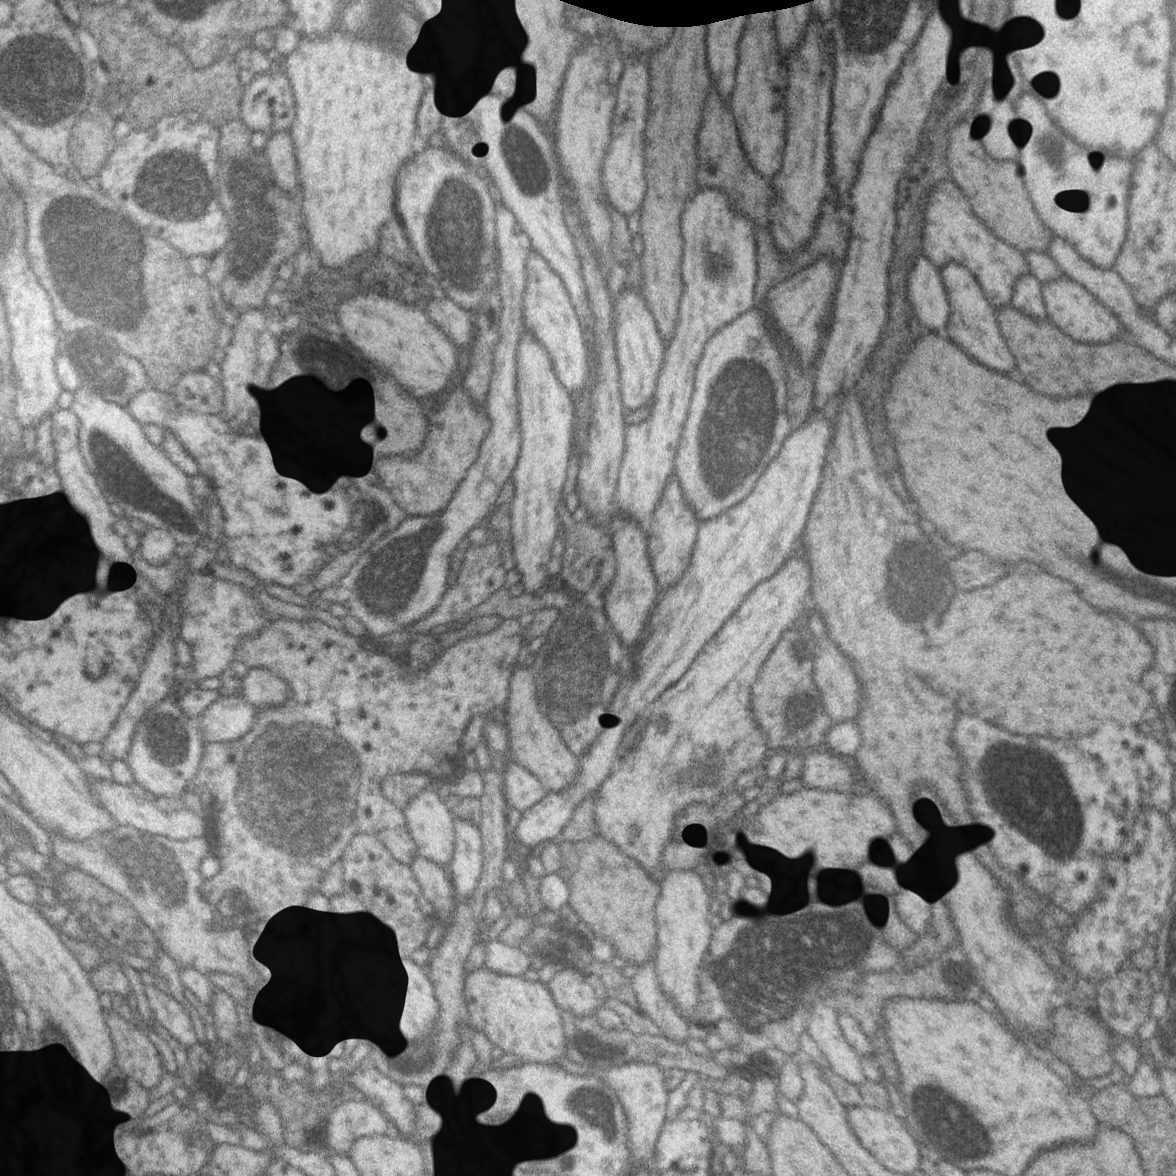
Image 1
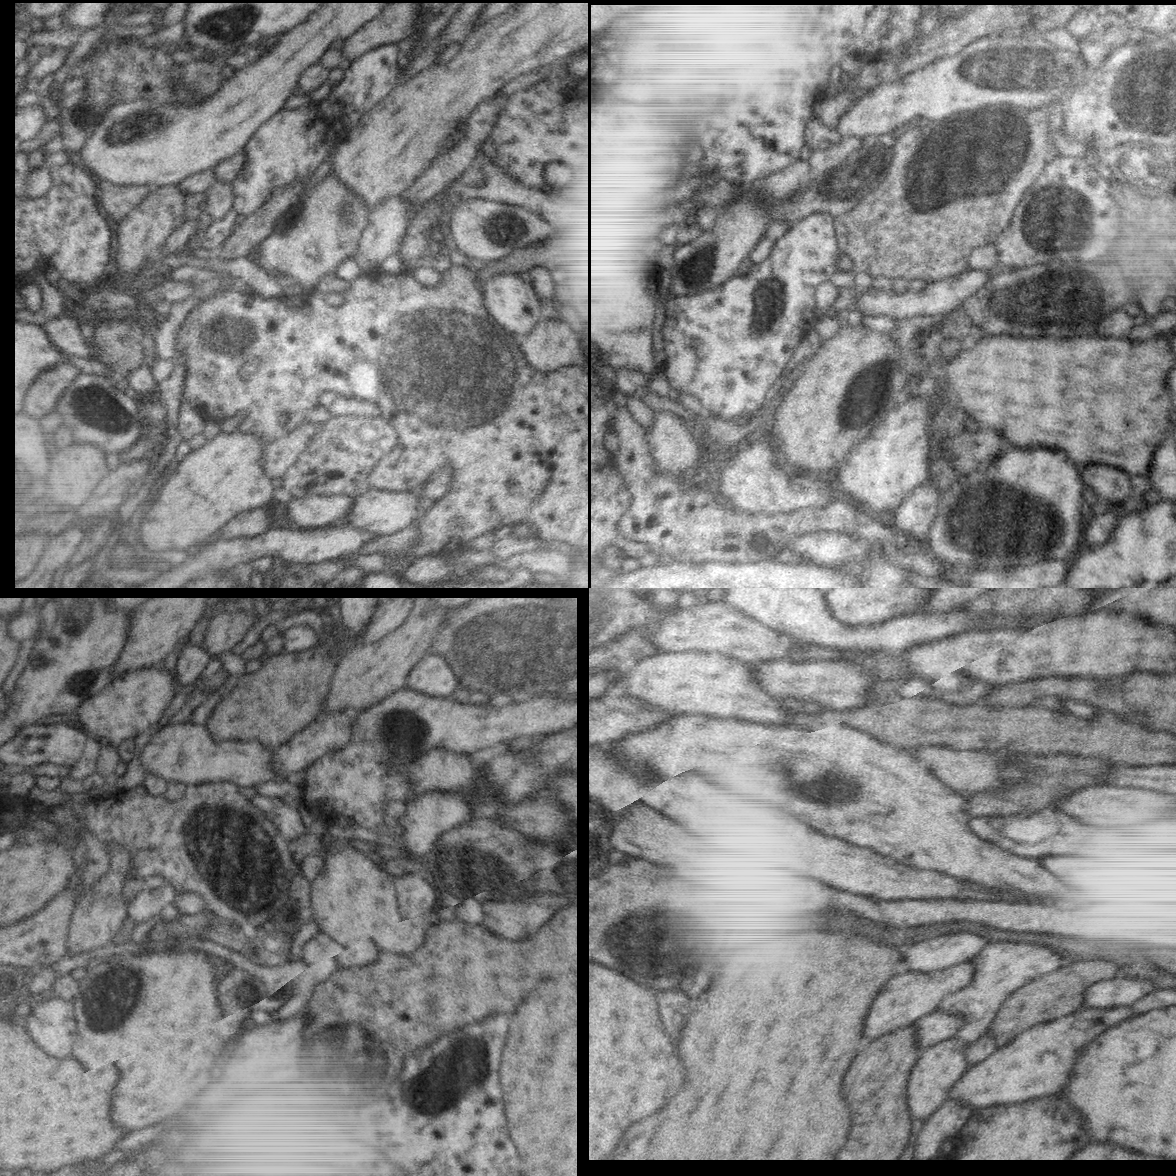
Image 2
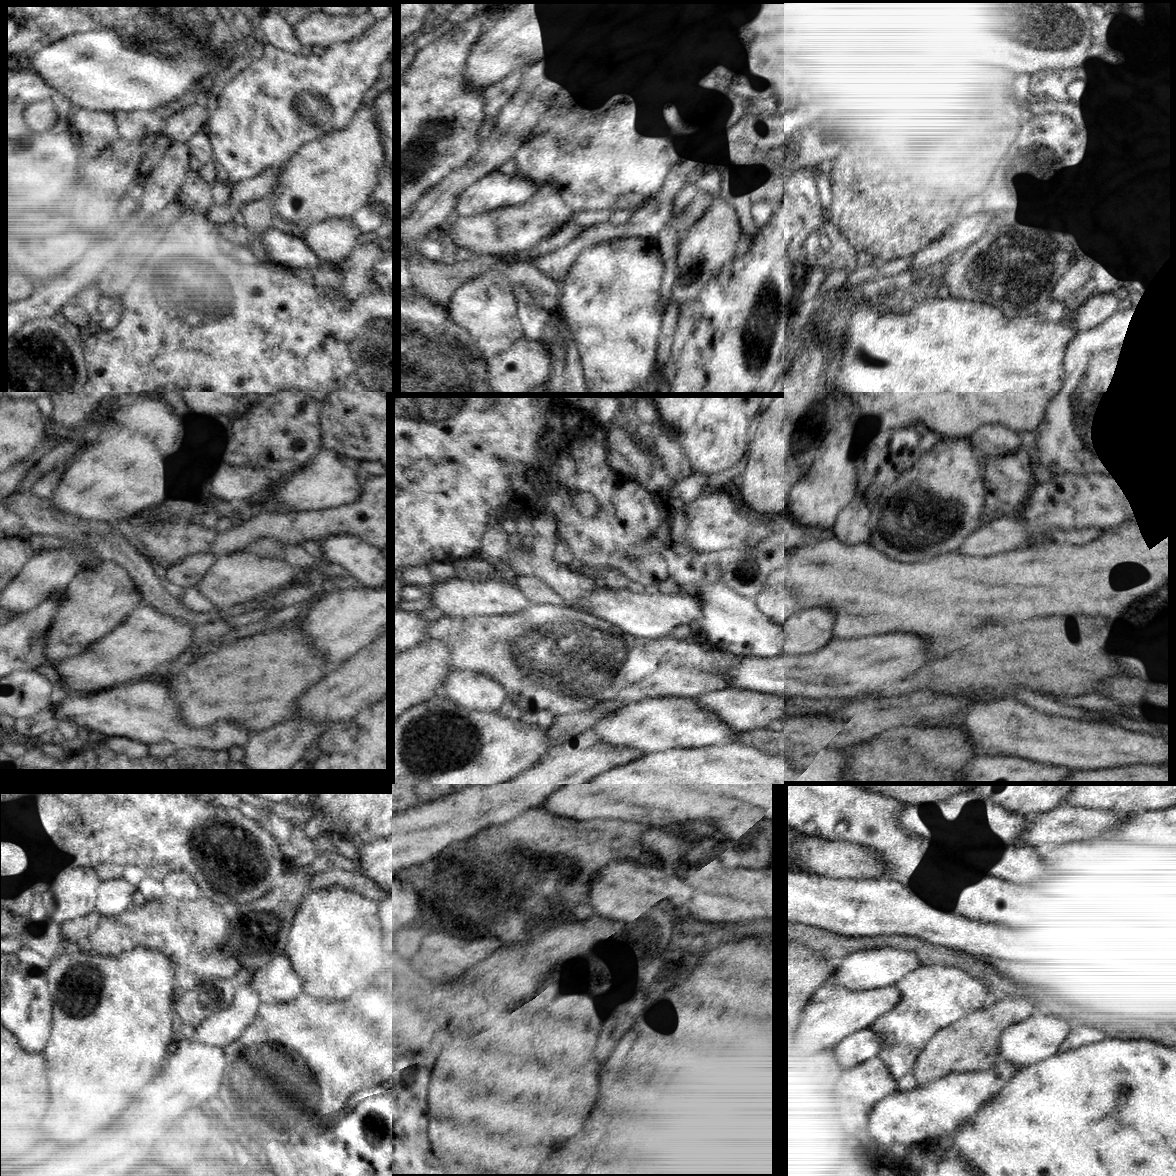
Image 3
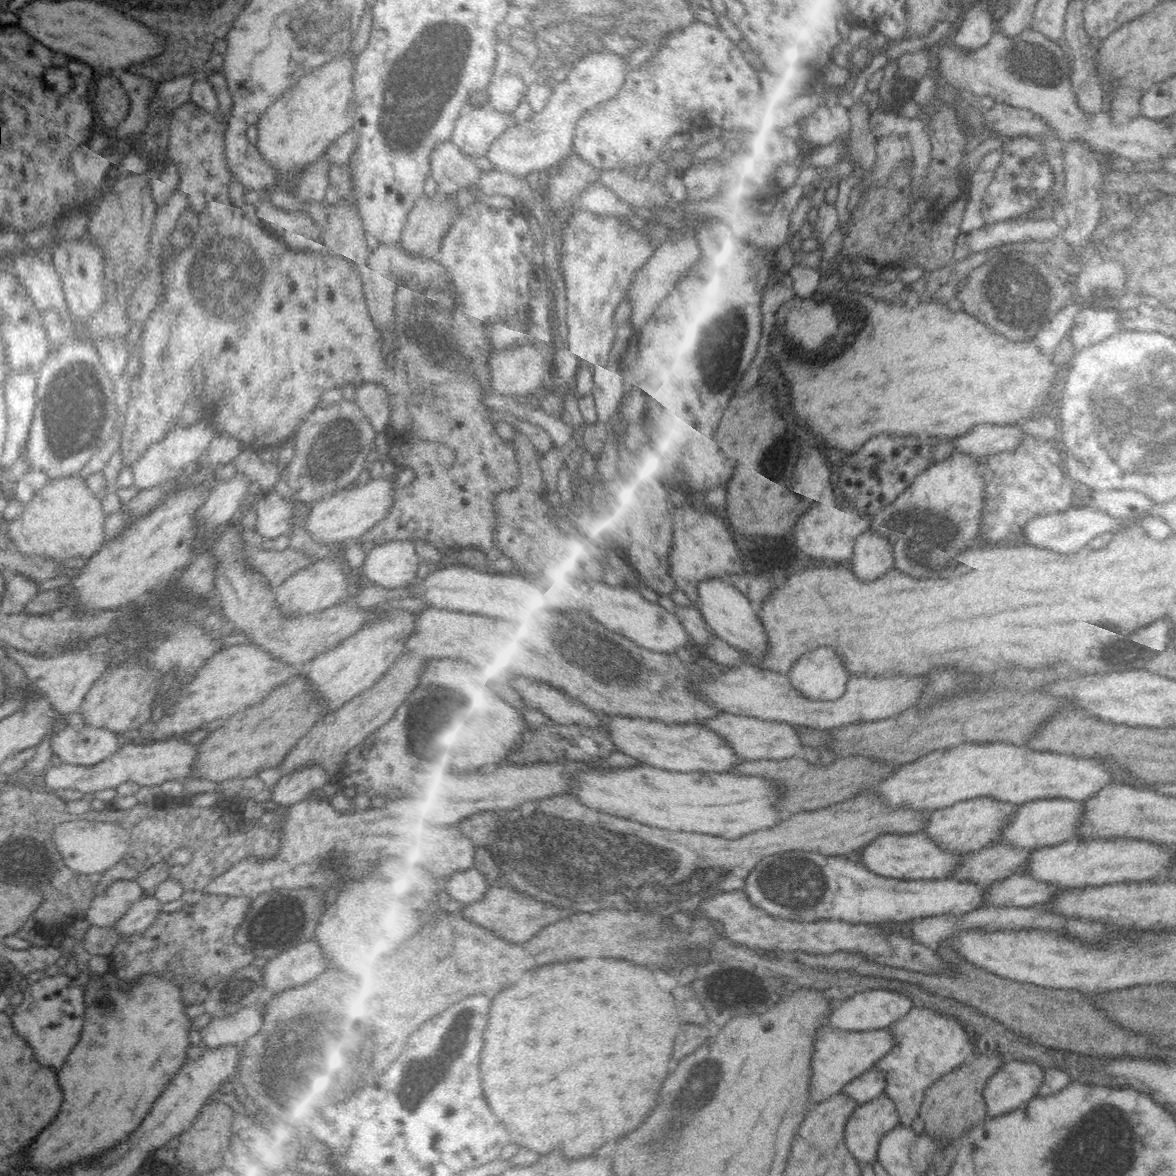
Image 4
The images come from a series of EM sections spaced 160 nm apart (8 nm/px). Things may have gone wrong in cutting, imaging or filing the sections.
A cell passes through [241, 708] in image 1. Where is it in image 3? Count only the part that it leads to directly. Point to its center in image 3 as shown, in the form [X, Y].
[484, 308]

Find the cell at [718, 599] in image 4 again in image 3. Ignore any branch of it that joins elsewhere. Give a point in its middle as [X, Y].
[735, 625]

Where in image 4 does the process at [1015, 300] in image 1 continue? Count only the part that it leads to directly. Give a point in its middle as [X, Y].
[874, 1083]

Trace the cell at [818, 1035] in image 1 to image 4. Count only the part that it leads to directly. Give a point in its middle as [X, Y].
[142, 916]

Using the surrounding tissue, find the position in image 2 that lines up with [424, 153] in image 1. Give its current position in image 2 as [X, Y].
[1096, 479]

